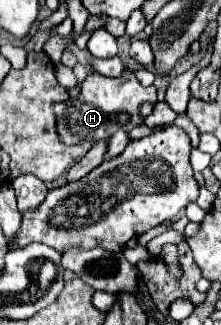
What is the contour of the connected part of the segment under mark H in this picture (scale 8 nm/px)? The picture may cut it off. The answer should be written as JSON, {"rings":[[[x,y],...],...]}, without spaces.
{"rings":[[[124,71],[116,79],[90,73],[76,97],[54,105],[58,133],[66,145],[76,145],[82,141],[92,141],[92,143],[106,141],[118,129],[130,131],[144,123],[144,117],[140,115],[142,103],[156,105],[156,89],[152,85],[150,87],[140,85],[140,81],[134,77],[132,71]]]}

